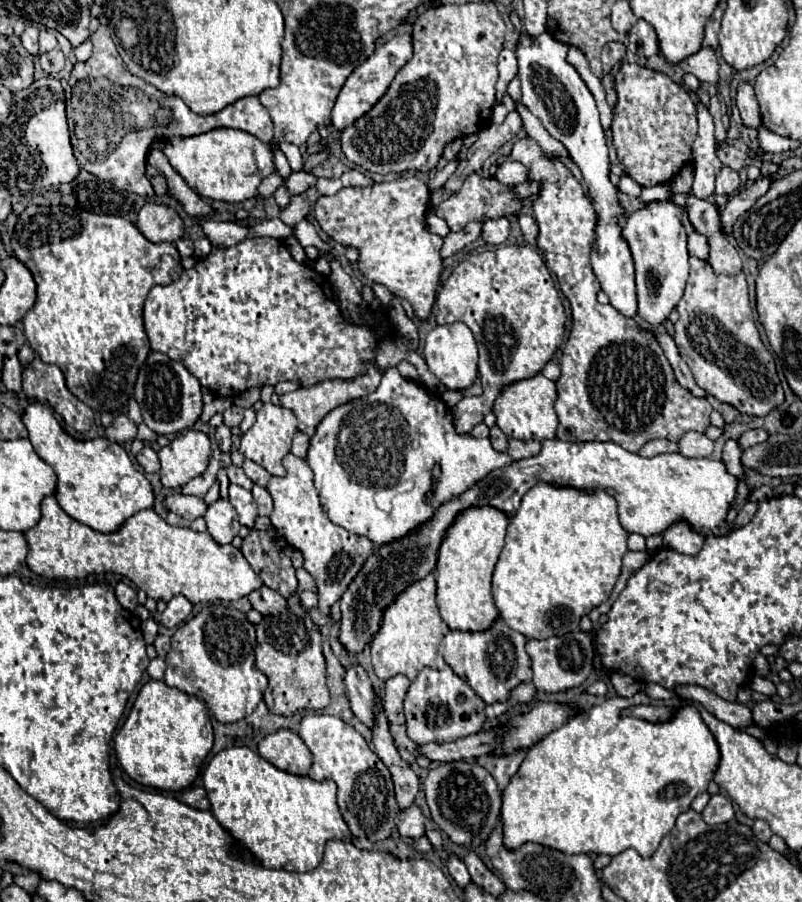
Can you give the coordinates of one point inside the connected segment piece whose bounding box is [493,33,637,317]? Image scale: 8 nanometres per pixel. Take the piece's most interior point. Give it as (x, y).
(551, 88)

